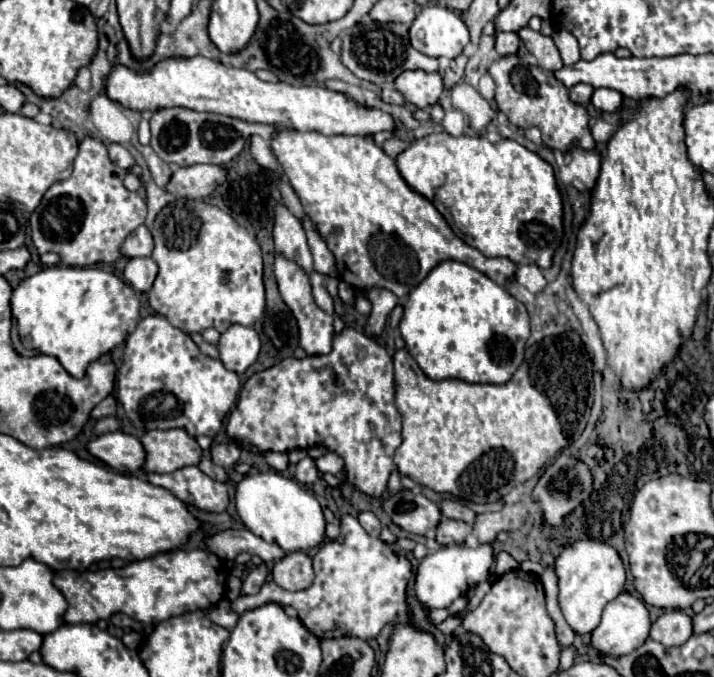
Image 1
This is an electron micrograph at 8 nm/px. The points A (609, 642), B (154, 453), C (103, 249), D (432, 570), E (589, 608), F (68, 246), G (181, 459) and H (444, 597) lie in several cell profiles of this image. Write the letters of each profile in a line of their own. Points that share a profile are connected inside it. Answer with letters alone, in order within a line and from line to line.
A
B G
C F
D H
E

